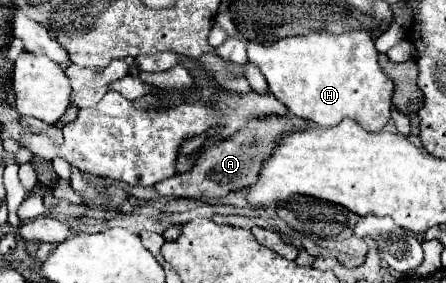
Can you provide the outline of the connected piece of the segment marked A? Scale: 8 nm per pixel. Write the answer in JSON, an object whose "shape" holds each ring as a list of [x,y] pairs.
{"shape":[[[263,116],[249,126],[243,126],[243,130],[235,132],[233,136],[225,138],[223,142],[209,146],[203,150],[203,154],[197,154],[195,166],[185,174],[175,174],[171,178],[165,178],[163,182],[155,184],[155,190],[161,196],[177,196],[177,198],[223,198],[229,192],[243,190],[259,178],[259,166],[263,166],[263,158],[271,154],[275,142],[283,138],[283,134],[289,134],[289,130],[307,128],[311,122],[297,116]]]}

